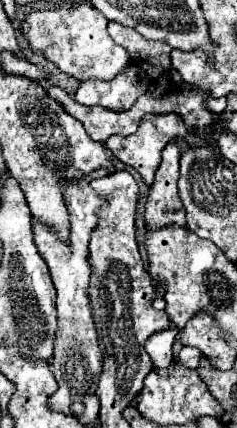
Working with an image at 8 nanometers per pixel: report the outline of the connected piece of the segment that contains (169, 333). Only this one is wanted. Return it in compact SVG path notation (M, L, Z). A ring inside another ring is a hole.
M171 327L171 329L155 333L155 335L151 335L147 339L145 351L149 353L149 357L151 357L155 368L165 368L165 365L174 362L172 347L175 335L177 335L177 329Z

